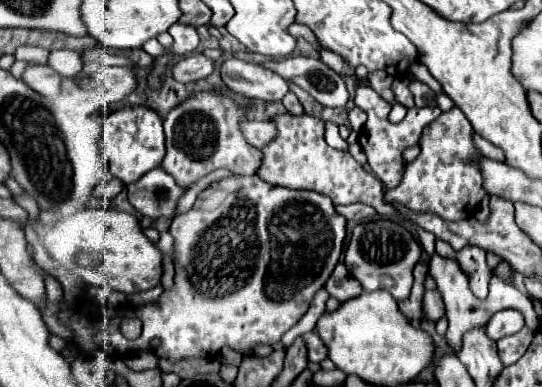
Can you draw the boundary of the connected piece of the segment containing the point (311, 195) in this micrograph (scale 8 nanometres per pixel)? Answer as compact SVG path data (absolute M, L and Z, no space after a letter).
M258 175L238 177L238 191L226 193L218 207L208 207L206 197L208 195L202 193L194 207L188 213L174 217L170 225L176 267L174 289L162 293L158 303L124 313L142 321L140 337L128 341L118 329L108 329L102 335L96 335L92 329L78 323L74 309L62 309L60 319L74 329L78 343L84 345L88 341L98 341L106 355L118 355L126 353L128 349L148 349L152 339L160 339L156 353L158 357L168 357L170 361L184 357L206 357L218 353L222 347L232 347L244 355L250 355L252 345L274 345L290 327L300 321L314 293L334 271L346 237L346 219L336 213L330 197L318 195L316 191L290 191L274 187L262 181Z

